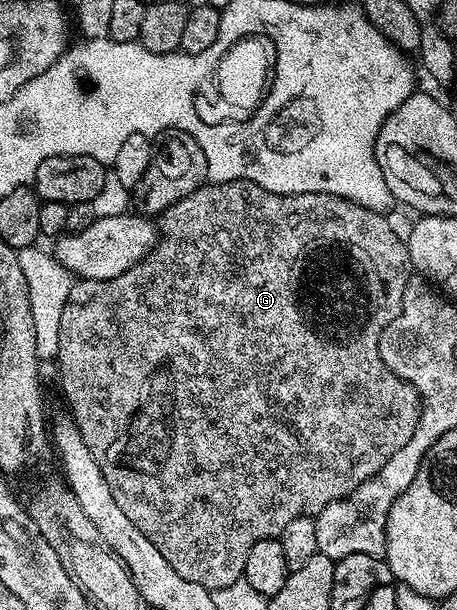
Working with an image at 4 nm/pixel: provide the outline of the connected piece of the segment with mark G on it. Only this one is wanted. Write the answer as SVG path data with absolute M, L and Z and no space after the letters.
M231 180L225 184L208 182L159 213L159 239L157 239L156 245L133 268L118 274L118 278L110 278L109 280L77 279L73 283L70 298L66 298L66 306L62 306L62 326L58 330L58 354L55 359L55 363L58 365L58 381L60 380L64 396L68 399L69 409L67 408L67 411L76 421L86 446L90 446L90 454L94 454L94 462L98 462L98 470L102 470L102 474L114 494L114 502L118 502L118 506L122 506L126 518L130 518L130 522L134 522L134 526L138 526L138 530L142 530L142 534L146 534L146 538L150 538L150 542L154 542L158 554L162 554L162 558L166 558L166 562L170 562L170 566L174 570L178 570L178 574L182 574L182 578L186 578L186 582L198 582L198 586L209 590L228 587L231 583L238 582L240 577L244 575L246 554L250 554L250 546L254 546L254 542L277 539L282 534L282 530L286 530L287 524L294 522L294 518L299 516L314 518L330 502L348 496L362 482L366 482L371 476L378 474L378 470L382 470L382 466L386 466L386 462L390 462L390 458L394 454L398 454L398 450L402 450L402 446L406 446L406 442L412 437L420 417L420 397L406 381L398 378L398 374L391 372L380 357L382 330L386 330L386 326L390 326L390 322L394 322L394 318L398 318L398 310L402 310L402 294L406 294L406 286L410 279L410 261L405 237L401 233L399 236L392 229L388 218L385 213L375 212L341 196L274 194L249 180Z

